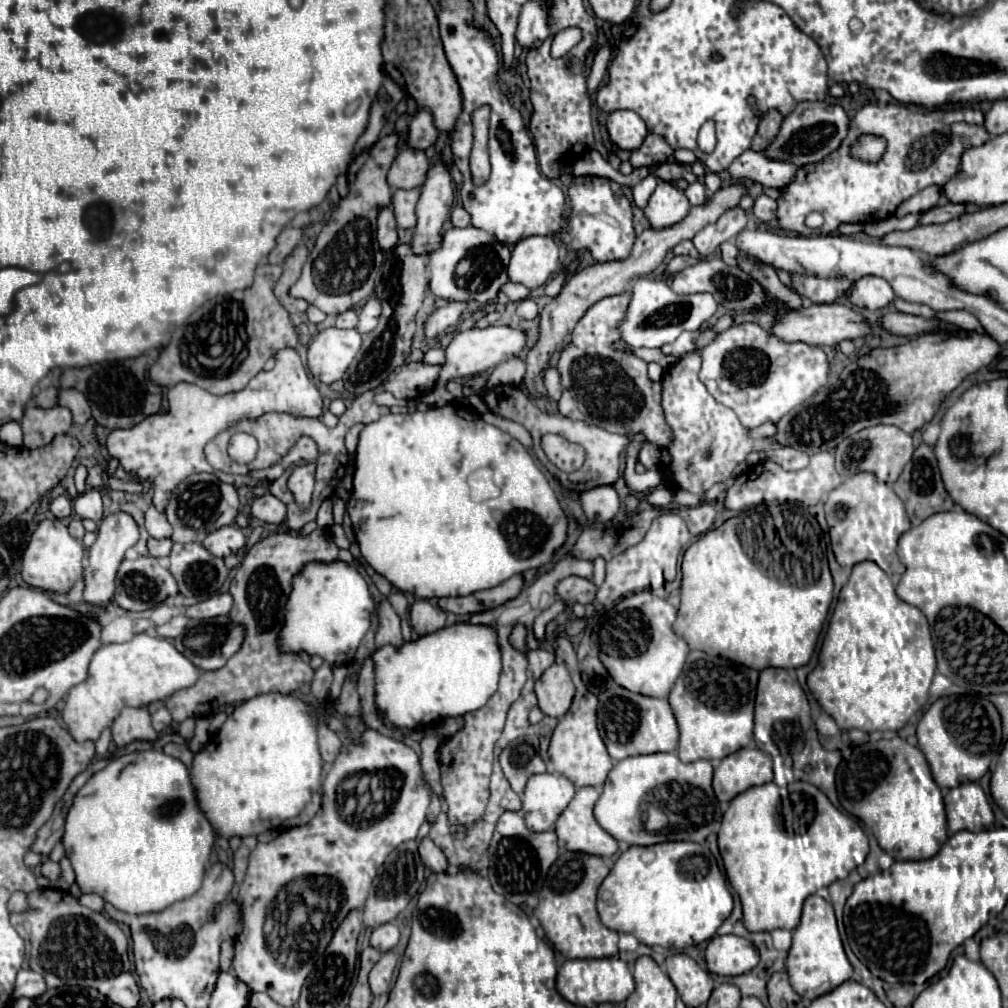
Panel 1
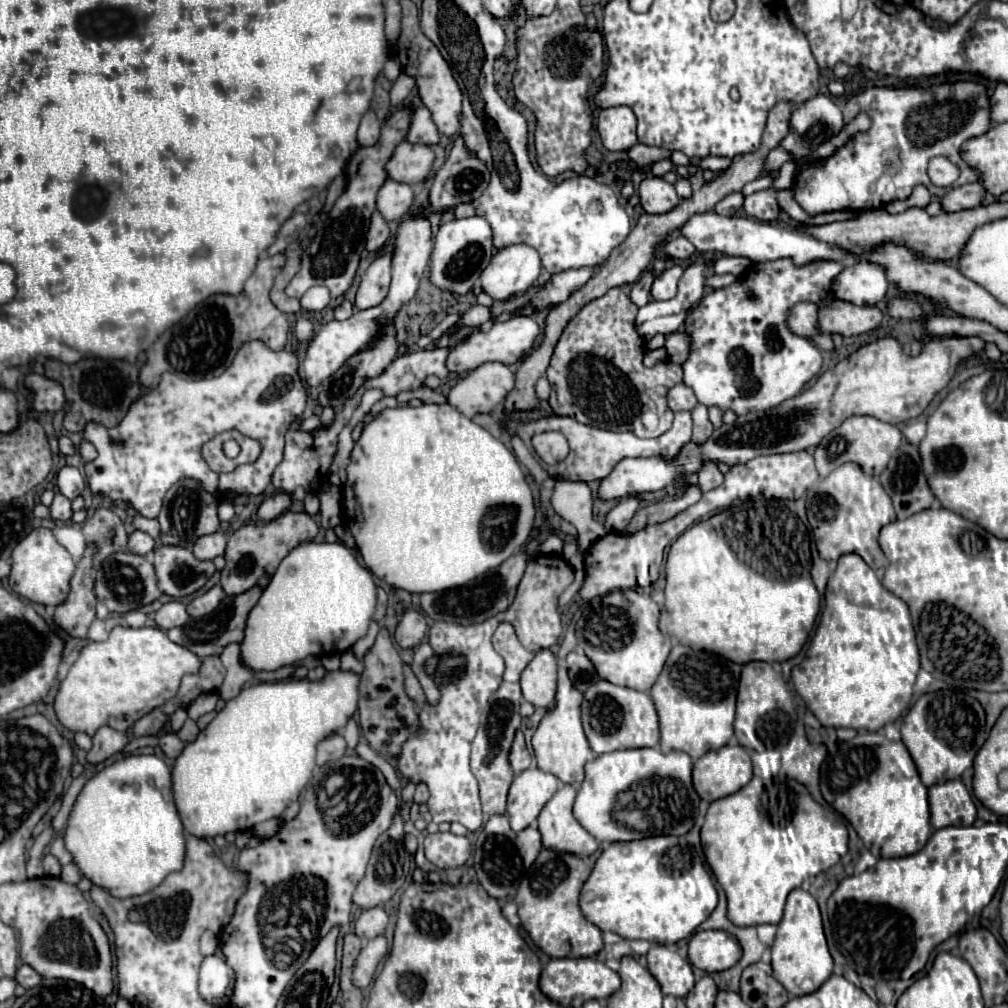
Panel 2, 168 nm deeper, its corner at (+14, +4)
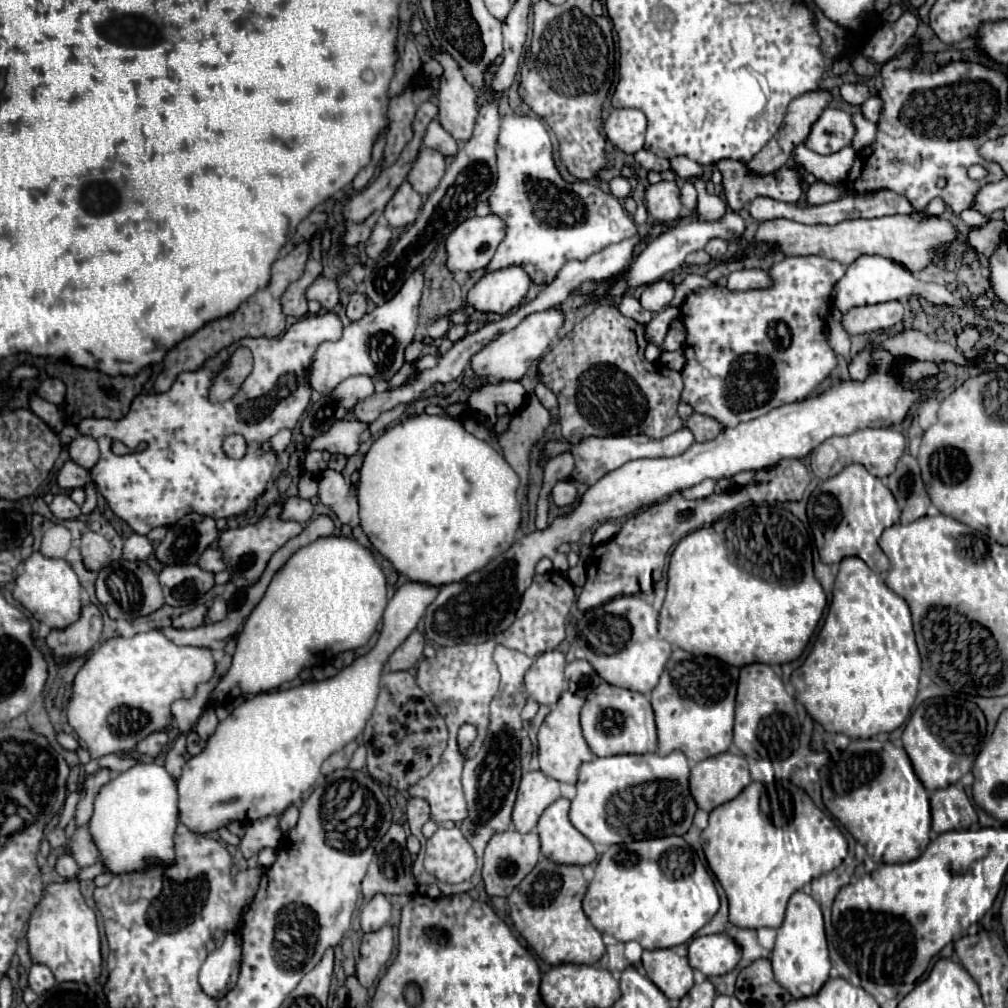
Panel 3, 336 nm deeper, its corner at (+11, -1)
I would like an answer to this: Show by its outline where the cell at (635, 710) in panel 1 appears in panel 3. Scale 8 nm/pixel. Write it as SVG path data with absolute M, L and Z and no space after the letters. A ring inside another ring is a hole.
M601 683L587 697L581 709L581 727L583 727L583 737L587 745L597 757L657 751L657 727L653 719L653 709L649 699L643 693Z

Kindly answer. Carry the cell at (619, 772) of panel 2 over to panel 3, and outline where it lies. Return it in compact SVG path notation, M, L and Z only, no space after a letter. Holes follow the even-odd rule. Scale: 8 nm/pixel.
M683 753L595 757L579 769L577 795L571 801L569 819L589 841L601 845L685 835L697 811L697 803L689 791L689 771ZM643 815L651 815L651 819L647 821Z

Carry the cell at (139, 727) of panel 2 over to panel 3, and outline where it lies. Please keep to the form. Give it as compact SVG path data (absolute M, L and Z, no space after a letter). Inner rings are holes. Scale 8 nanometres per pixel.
M155 731L151 735L147 735L143 741L139 741L137 751L141 755L149 755L149 757L157 757L163 749L163 745L167 743L167 733L165 731Z

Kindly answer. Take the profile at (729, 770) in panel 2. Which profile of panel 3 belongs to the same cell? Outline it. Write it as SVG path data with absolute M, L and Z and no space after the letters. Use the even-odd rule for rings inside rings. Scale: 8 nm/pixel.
M725 751L697 763L691 769L689 783L699 809L713 811L717 805L735 799L751 783L749 763L743 755Z

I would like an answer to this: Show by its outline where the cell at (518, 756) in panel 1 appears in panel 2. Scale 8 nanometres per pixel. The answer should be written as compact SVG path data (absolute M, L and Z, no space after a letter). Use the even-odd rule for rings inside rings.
M518 730L518 732L516 732L516 738L514 738L514 744L512 744L512 752L510 752L510 766L512 766L512 770L518 774L518 772L530 768L530 764L532 764L532 756L530 756L530 752L526 750L524 734Z

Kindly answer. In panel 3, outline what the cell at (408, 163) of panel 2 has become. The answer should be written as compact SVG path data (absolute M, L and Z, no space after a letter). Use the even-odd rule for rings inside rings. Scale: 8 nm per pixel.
M421 147L407 181L417 193L431 193L439 185L441 173L445 173L445 157L435 149Z

